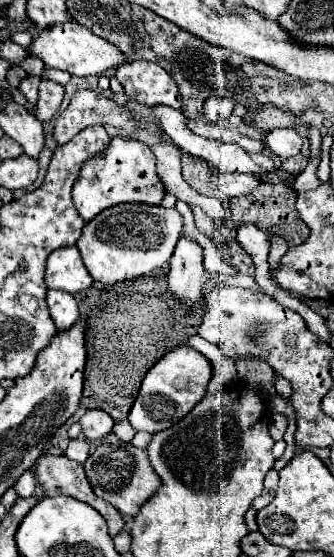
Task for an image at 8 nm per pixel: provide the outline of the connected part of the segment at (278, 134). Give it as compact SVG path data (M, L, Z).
M275 129L275 131L267 133L265 143L275 155L285 159L285 157L299 155L301 145L303 145L303 137L295 129Z

